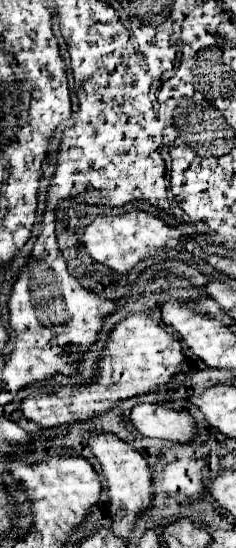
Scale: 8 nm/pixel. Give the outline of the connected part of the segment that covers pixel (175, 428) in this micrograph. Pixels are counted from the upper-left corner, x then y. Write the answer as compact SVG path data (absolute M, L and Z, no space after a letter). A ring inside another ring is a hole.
M136 404L128 418L142 436L170 442L190 442L196 436L196 424L188 412L176 412L162 404Z

